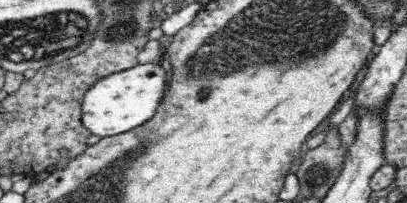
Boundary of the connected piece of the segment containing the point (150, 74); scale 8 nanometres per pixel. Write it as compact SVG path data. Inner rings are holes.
M158 60L108 75L84 94L81 103L82 123L92 134L101 138L134 130L154 117L165 91L166 71L162 69Z

